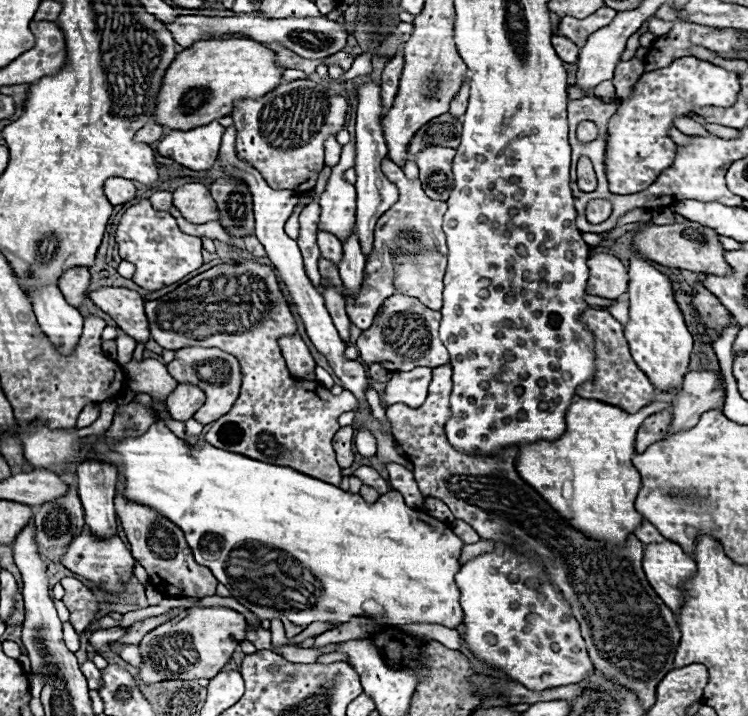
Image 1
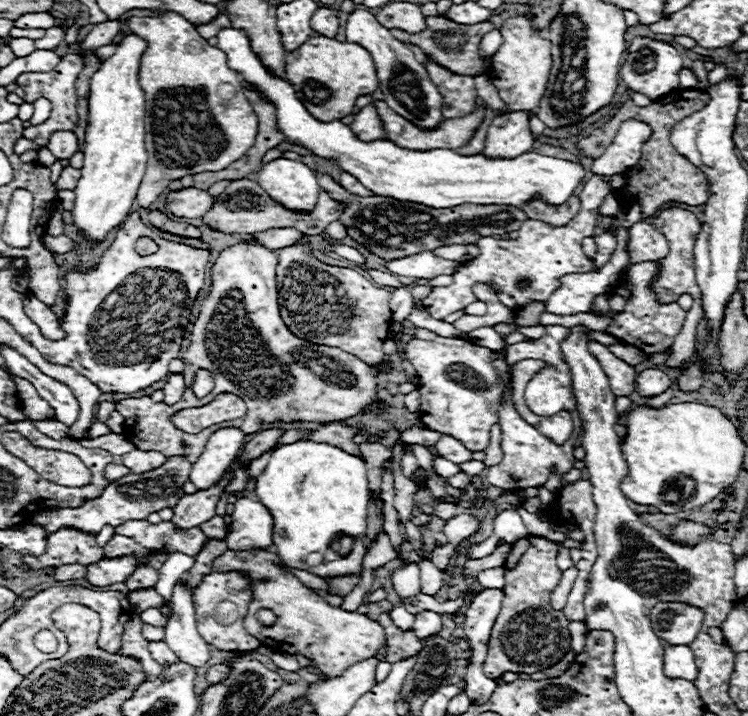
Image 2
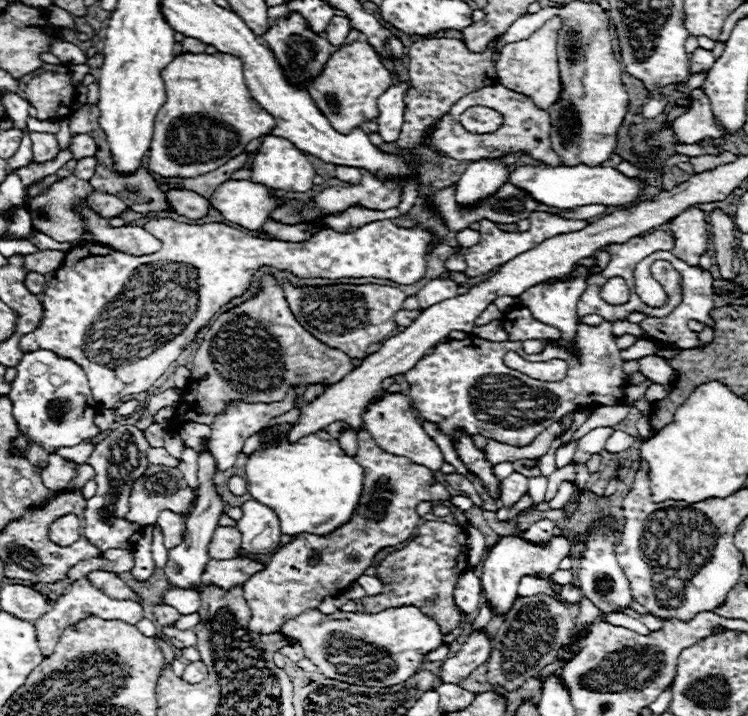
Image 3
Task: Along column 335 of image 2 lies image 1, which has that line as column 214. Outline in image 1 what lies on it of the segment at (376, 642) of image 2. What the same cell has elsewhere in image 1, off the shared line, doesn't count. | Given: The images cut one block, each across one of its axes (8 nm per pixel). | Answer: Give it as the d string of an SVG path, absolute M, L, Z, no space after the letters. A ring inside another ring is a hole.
M192 606L142 638L140 650L146 658L144 666L140 666L138 678L144 684L160 680L214 678L232 658L236 646L244 638L246 638L246 618L240 612L224 606L212 606L212 608Z

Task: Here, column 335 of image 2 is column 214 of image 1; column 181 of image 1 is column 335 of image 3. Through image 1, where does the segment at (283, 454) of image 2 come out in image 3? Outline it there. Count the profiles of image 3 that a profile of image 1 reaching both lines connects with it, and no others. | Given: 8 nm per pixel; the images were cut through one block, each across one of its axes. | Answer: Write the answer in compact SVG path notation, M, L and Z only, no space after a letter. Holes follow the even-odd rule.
M286 422L286 424L270 426L262 436L260 446L248 456L246 472L244 472L248 492L252 494L254 500L276 510L284 534L290 534L290 536L296 536L302 532L328 534L334 528L338 528L340 524L344 524L350 518L350 514L354 512L358 498L360 498L360 492L362 492L362 474L364 472L354 462L354 458L344 454L338 440L326 432L316 432L316 434L304 436L294 444L288 442L286 434L288 434L291 425Z

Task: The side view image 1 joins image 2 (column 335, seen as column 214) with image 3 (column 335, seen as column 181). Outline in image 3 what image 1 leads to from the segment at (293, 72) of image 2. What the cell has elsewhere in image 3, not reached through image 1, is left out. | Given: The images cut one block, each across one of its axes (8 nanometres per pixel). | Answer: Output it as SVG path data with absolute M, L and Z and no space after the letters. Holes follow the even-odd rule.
M352 42L332 54L324 74L308 86L308 92L318 110L328 118L334 130L352 132L360 124L378 118L378 96L392 84L392 72L382 64L380 56L368 42Z

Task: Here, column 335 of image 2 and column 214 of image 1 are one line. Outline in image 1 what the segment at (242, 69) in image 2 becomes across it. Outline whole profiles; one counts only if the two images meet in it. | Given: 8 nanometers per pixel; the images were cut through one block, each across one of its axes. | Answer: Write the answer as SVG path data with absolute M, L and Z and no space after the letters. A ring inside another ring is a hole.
M196 126L192 130L170 130L158 144L158 154L198 172L208 170L216 162L224 126Z

